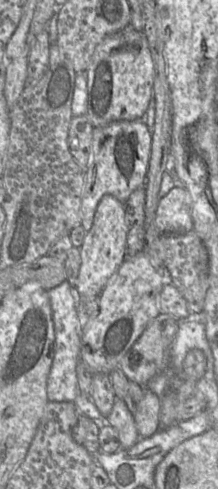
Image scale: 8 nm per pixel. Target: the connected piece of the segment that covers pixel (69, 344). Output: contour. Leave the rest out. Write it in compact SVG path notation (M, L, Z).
M68 280L47 291L54 324L54 356L48 374L46 391L51 402L74 402L79 414L95 420L100 425L106 424L106 418L97 409L90 397L79 394L76 368L80 360L80 327L71 286Z

